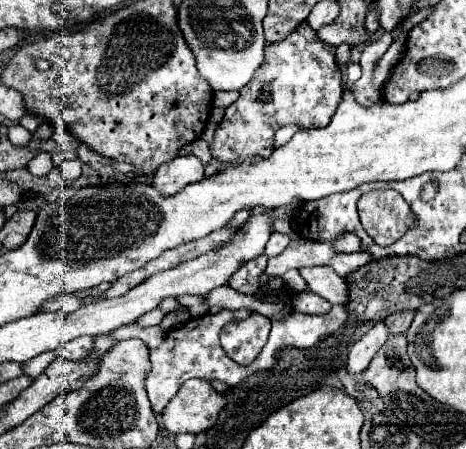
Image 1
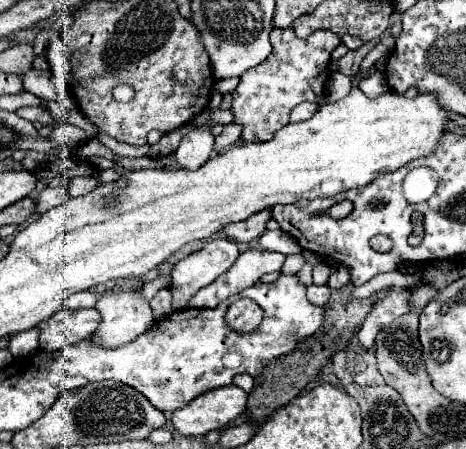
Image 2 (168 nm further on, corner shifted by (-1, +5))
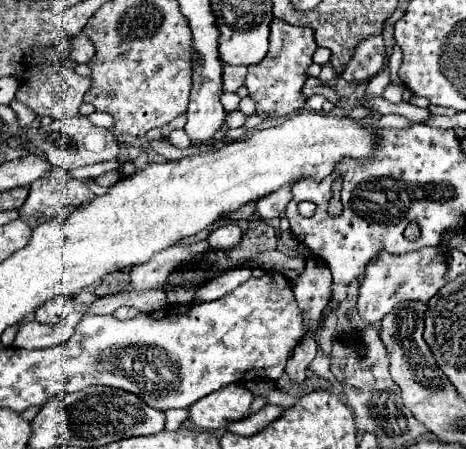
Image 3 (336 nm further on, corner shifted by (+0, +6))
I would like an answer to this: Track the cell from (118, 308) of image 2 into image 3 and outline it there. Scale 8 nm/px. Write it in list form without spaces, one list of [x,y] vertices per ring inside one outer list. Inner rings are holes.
[[[207,240],[195,242],[195,244],[173,244],[161,252],[157,252],[149,262],[133,266],[131,270],[131,286],[129,292],[141,292],[141,290],[151,290],[151,288],[159,288],[165,284],[167,276],[183,262],[187,262],[193,254],[205,252],[205,248],[209,246]]]

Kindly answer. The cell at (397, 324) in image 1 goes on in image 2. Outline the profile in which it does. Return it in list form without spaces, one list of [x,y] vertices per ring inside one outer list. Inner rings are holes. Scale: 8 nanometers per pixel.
[[[418,285],[418,287],[414,287],[412,291],[410,291],[410,309],[412,311],[422,311],[426,305],[428,305],[428,301],[432,301],[432,297],[436,295],[436,291],[432,289],[432,287],[428,287],[428,285]]]

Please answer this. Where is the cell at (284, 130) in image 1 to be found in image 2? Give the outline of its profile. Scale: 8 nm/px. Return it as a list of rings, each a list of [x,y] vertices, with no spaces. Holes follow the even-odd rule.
[[[300,103],[300,105],[296,105],[292,109],[292,113],[290,113],[290,123],[300,123],[300,121],[310,119],[318,107],[320,105],[316,105],[316,103]]]

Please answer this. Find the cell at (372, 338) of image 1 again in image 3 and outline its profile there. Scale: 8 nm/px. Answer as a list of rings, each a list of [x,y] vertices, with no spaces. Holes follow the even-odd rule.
[[[425,246],[415,252],[407,254],[389,254],[389,252],[379,252],[365,270],[365,278],[359,288],[359,298],[357,298],[357,312],[363,320],[369,324],[375,324],[383,320],[395,304],[407,302],[407,300],[421,300],[427,302],[431,300],[439,288],[445,286],[445,274],[447,274],[447,256],[441,252],[441,248],[435,246]]]

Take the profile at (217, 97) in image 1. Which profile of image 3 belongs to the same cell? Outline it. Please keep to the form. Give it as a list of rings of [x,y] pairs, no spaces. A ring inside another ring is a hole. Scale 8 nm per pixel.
[[[223,66],[223,86],[225,92],[237,92],[237,88],[243,86],[245,82],[245,74],[247,74],[247,66]]]

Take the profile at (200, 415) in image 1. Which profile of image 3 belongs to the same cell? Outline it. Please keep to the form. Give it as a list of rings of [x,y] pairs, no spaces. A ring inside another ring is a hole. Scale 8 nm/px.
[[[229,384],[189,408],[189,420],[203,430],[225,428],[249,416],[253,394],[241,384]]]

